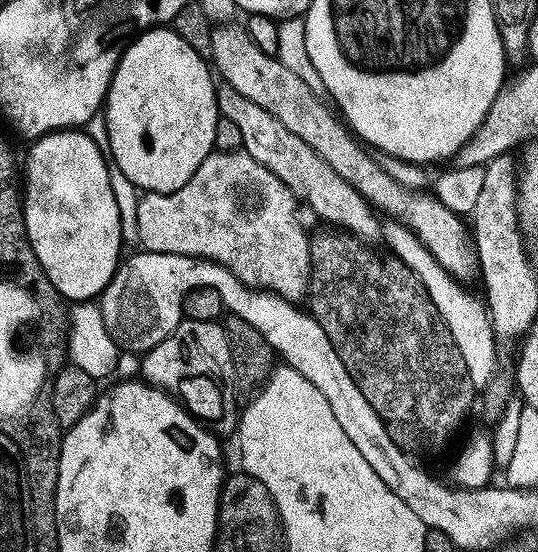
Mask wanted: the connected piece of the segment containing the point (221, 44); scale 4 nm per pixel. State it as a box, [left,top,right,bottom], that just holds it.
[210,22,477,282]

